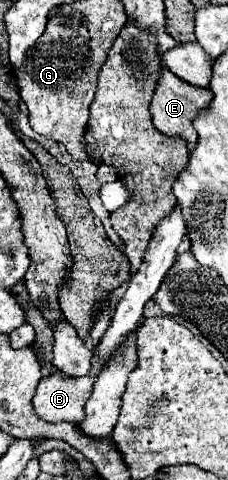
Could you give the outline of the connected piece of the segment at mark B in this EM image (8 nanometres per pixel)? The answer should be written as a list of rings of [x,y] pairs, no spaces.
[[[61,372],[45,374],[33,398],[35,414],[45,422],[81,422],[85,416],[83,406],[93,390],[93,380],[91,374],[83,378],[65,376]]]

